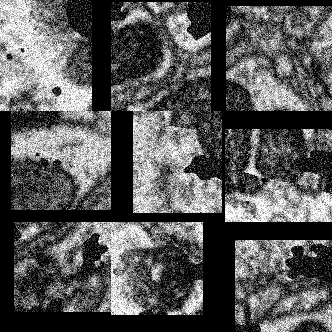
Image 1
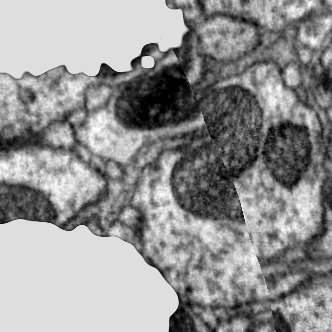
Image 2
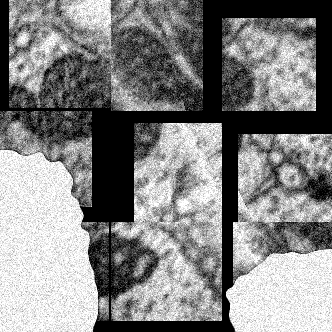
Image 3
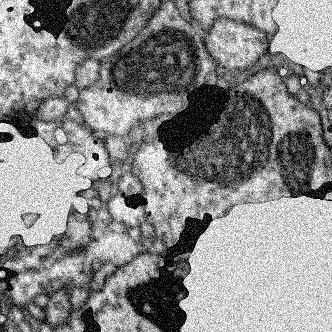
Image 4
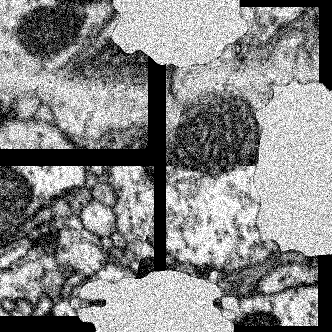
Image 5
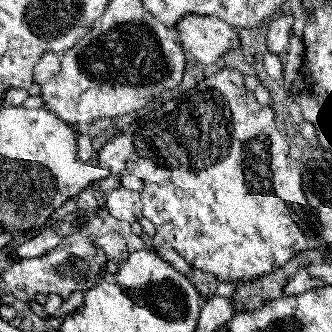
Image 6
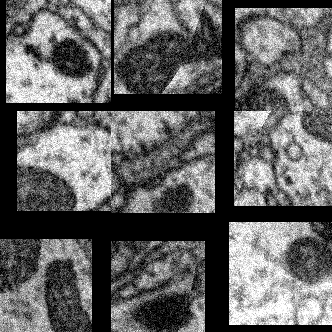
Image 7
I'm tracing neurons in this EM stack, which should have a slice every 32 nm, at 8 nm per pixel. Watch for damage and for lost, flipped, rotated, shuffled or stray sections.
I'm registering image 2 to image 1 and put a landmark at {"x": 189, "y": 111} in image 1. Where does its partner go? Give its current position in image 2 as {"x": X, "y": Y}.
{"x": 189, "y": 166}

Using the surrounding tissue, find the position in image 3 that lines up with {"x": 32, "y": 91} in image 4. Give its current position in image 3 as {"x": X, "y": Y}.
{"x": 314, "y": 161}

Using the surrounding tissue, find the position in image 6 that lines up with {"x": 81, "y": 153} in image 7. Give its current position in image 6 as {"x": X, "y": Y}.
{"x": 30, "y": 134}

